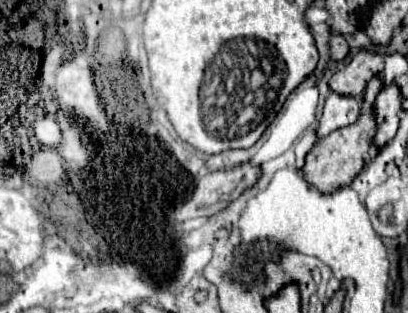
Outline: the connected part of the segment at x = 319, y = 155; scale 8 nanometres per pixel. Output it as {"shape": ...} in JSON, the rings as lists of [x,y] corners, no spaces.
{"shape":[[[374,76],[366,90],[364,90],[364,100],[362,100],[362,110],[360,116],[354,124],[346,126],[346,128],[338,128],[336,132],[320,138],[316,142],[316,146],[310,150],[306,164],[302,168],[304,172],[304,180],[312,186],[316,186],[320,192],[332,194],[348,184],[352,184],[352,180],[366,168],[366,164],[370,162],[370,146],[376,134],[376,112],[374,112],[374,102],[378,92],[382,90],[382,82],[378,76]]]}

